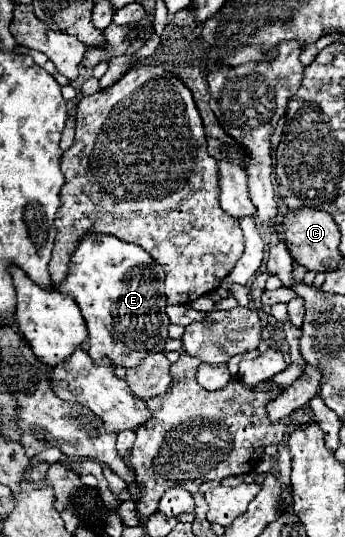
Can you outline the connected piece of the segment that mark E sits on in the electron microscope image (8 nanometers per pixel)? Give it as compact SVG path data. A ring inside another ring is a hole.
M88 231L78 239L70 257L68 275L58 285L78 303L88 327L88 353L94 361L104 355L114 365L130 367L154 349L162 351L168 337L164 269L140 245L122 241L114 235Z

